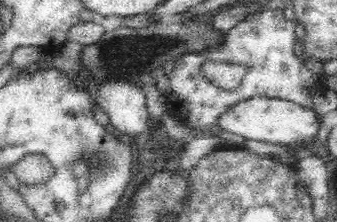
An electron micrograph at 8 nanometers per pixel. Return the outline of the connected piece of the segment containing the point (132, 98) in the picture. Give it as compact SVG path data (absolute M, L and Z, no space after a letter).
M105 78L98 87L98 102L111 127L132 139L145 138L151 118L140 85L122 78Z

